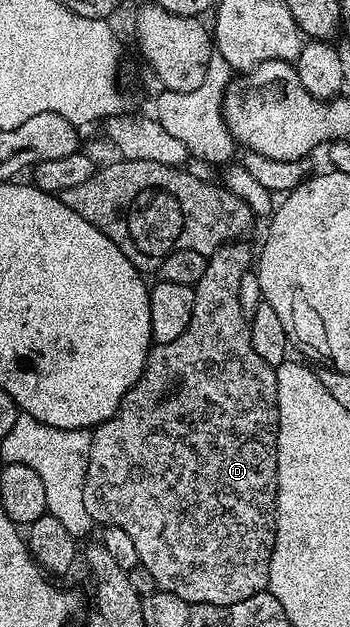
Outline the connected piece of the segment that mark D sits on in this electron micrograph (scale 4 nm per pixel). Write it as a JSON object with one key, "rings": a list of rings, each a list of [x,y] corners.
{"rings":[[[232,240],[226,242],[219,250],[215,250],[210,254],[205,268],[205,276],[201,276],[201,280],[193,287],[195,299],[193,300],[193,316],[189,320],[189,328],[185,328],[185,332],[181,332],[181,336],[177,336],[177,340],[169,340],[169,344],[155,344],[151,347],[151,355],[147,357],[145,368],[141,372],[141,376],[137,380],[137,384],[133,388],[129,388],[129,392],[125,392],[125,396],[121,400],[121,404],[117,408],[117,412],[109,420],[105,420],[102,424],[91,430],[91,442],[127,442],[127,450],[129,450],[129,442],[131,444],[131,452],[127,452],[127,460],[123,460],[121,464],[117,462],[115,466],[119,466],[115,472],[93,472],[87,470],[85,476],[85,508],[89,511],[92,523],[98,524],[100,527],[116,526],[117,528],[125,528],[125,532],[129,532],[129,537],[133,539],[133,545],[137,547],[137,556],[139,557],[139,565],[145,567],[149,572],[149,576],[153,576],[156,587],[162,593],[172,594],[181,600],[189,600],[190,602],[200,602],[201,604],[217,604],[218,606],[228,606],[229,604],[237,604],[241,600],[249,600],[249,596],[257,596],[267,590],[267,581],[269,580],[269,560],[271,553],[275,547],[275,497],[277,496],[277,436],[279,435],[279,405],[277,404],[277,380],[275,379],[275,367],[265,364],[265,360],[261,360],[261,356],[257,356],[257,352],[253,349],[253,340],[251,339],[251,323],[249,316],[241,308],[241,276],[249,273],[253,266],[253,250],[251,254],[251,246],[247,240]]]}

